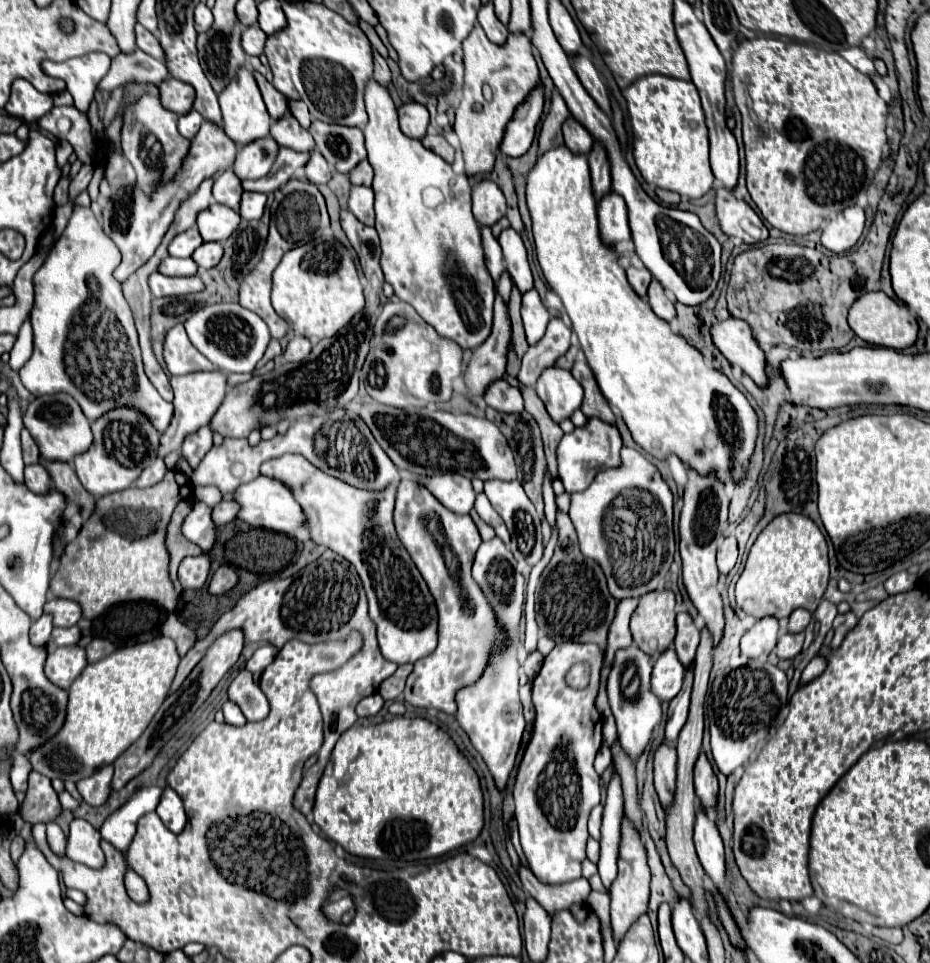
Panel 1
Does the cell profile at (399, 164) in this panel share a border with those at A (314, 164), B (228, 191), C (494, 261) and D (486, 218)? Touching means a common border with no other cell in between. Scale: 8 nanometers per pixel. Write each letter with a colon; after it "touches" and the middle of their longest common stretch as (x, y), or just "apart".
A: apart
B: apart
C: touches (483, 256)
D: touches (471, 206)

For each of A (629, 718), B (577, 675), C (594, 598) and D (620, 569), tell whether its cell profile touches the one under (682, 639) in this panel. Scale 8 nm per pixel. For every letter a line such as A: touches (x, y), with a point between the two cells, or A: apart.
A: apart
B: apart
C: apart
D: apart

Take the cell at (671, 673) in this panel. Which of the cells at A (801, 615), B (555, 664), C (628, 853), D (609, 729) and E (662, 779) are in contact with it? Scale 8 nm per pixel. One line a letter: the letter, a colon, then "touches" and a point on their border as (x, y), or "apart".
A: apart
B: apart
C: apart
D: apart
E: apart

